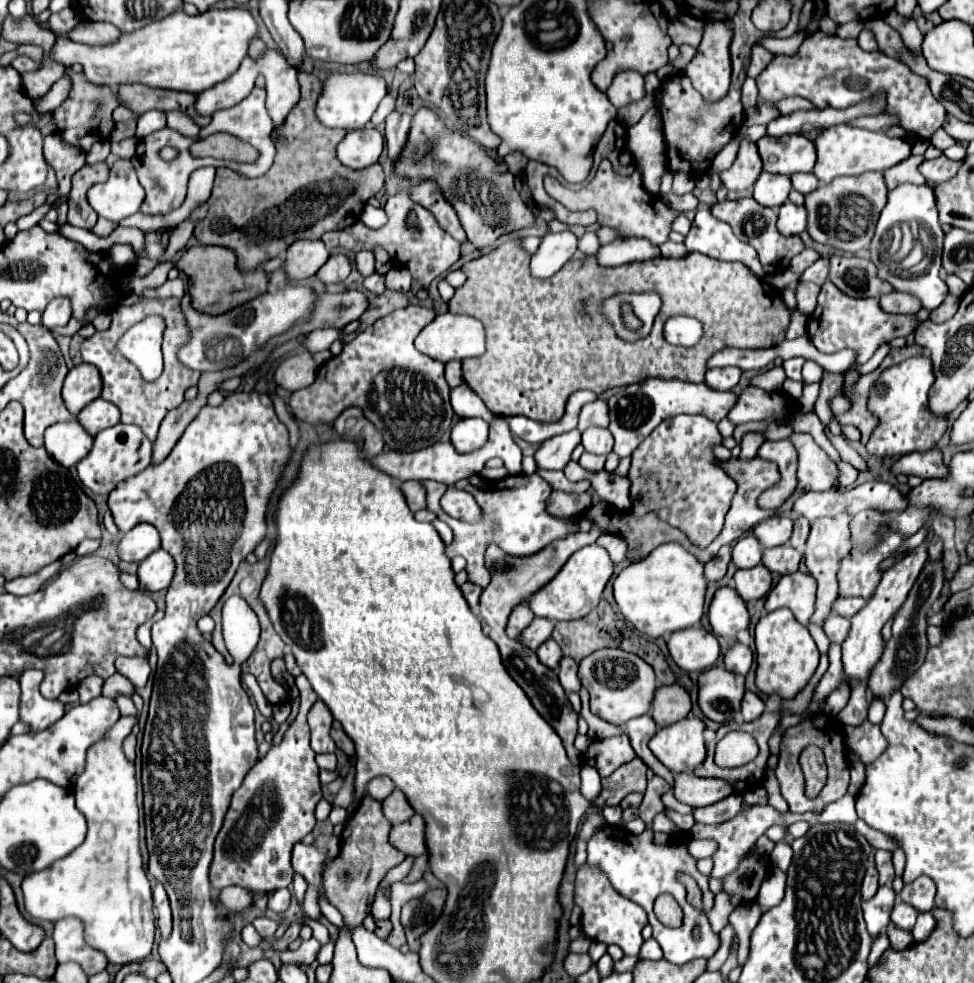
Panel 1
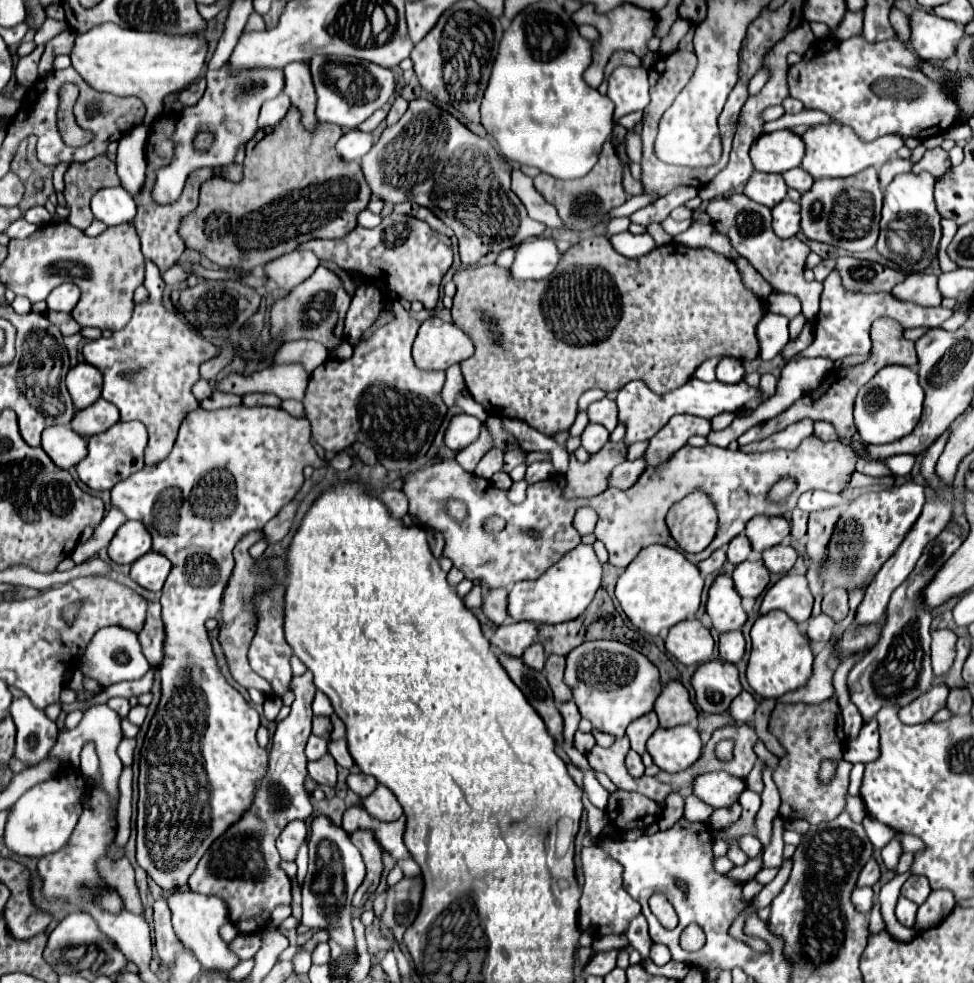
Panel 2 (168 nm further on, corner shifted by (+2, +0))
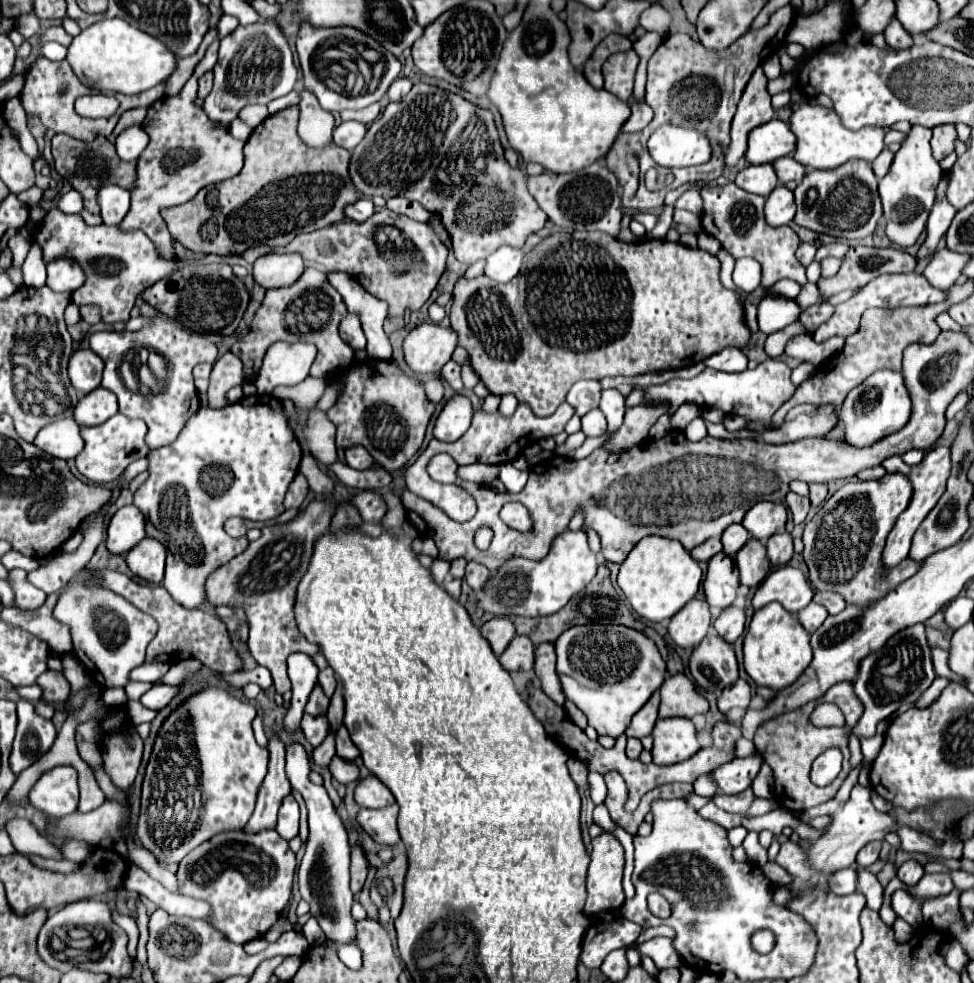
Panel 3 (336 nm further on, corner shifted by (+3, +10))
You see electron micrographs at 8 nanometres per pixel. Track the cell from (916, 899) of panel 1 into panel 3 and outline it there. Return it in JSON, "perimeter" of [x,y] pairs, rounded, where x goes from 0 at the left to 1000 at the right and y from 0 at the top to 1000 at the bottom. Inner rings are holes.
{"perimeter":[[[929,876],[923,884],[921,884],[921,892],[929,898],[929,900],[941,900],[944,894],[948,892],[948,882],[941,876]]]}

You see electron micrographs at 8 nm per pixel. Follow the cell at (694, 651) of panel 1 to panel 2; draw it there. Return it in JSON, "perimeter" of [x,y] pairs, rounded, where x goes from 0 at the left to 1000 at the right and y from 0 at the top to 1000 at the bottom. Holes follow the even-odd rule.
{"perimeter":[[[704,630],[688,640],[684,648],[684,660],[700,677],[725,674],[733,662],[733,650],[717,630]]]}

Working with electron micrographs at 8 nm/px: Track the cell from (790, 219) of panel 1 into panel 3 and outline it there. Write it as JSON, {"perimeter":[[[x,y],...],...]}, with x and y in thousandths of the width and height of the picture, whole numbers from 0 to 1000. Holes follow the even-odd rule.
{"perimeter":[[[798,188],[785,204],[785,221],[792,231],[810,229],[816,221],[814,196],[806,188]]]}

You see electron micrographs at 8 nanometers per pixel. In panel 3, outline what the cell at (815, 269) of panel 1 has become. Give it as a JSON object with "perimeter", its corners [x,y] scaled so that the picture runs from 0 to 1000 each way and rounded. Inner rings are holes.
{"perimeter":[[[853,247],[853,249],[843,249],[839,253],[839,259],[837,259],[837,266],[845,266],[847,261],[866,261],[870,257],[870,251],[863,249],[863,247]]]}

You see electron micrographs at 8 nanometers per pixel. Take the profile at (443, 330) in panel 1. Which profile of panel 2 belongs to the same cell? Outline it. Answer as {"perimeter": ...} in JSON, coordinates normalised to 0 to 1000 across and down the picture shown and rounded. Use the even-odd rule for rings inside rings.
{"perimeter":[[[439,322],[433,329],[433,333],[429,335],[425,353],[423,353],[425,369],[435,377],[448,377],[448,375],[458,377],[462,371],[472,369],[485,361],[487,361],[487,349],[480,343],[480,339],[476,335],[472,335],[468,329],[458,329],[452,322]]]}

